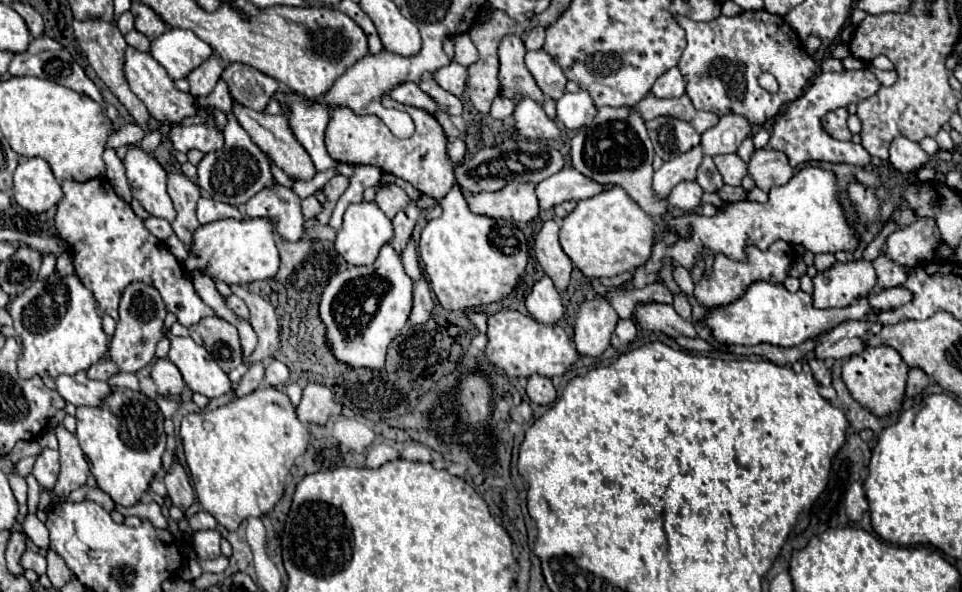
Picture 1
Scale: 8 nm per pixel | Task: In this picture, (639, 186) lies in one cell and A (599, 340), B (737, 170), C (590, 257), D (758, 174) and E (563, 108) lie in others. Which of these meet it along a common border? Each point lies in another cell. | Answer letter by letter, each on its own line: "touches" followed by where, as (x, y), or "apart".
A: apart
B: apart
C: touches (638, 204)
D: apart
E: touches (587, 125)

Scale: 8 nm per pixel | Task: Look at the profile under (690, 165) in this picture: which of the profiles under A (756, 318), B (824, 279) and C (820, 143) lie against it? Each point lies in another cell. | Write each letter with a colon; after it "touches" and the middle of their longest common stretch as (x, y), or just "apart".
A: apart
B: apart
C: apart

